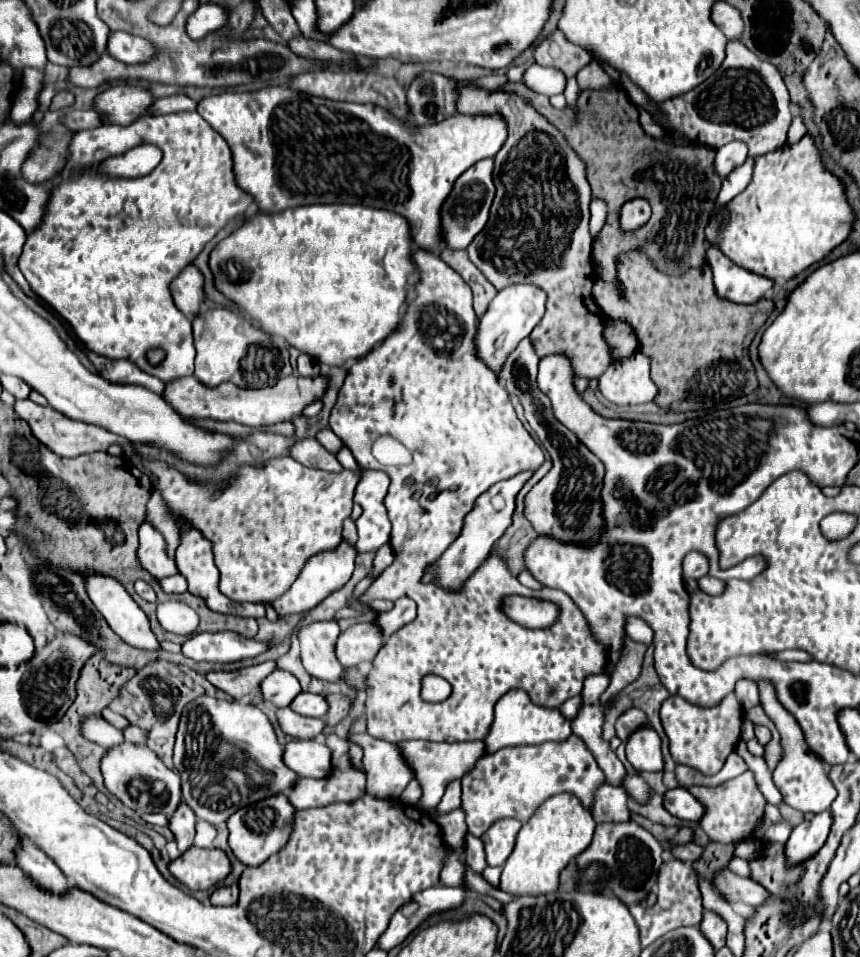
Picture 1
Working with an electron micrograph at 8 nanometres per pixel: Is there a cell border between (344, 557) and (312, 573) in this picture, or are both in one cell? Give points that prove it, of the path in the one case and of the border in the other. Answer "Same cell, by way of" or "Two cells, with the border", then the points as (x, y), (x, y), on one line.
Same cell, by way of (327, 564)

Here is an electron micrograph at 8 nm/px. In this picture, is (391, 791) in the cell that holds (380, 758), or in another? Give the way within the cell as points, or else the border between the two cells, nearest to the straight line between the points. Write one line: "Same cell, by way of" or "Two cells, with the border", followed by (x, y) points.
Same cell, by way of (381, 771)

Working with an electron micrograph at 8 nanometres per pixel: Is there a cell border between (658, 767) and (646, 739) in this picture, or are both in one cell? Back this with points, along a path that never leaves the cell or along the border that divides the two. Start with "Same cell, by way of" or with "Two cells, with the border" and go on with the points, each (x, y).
Same cell, by way of (650, 753)

